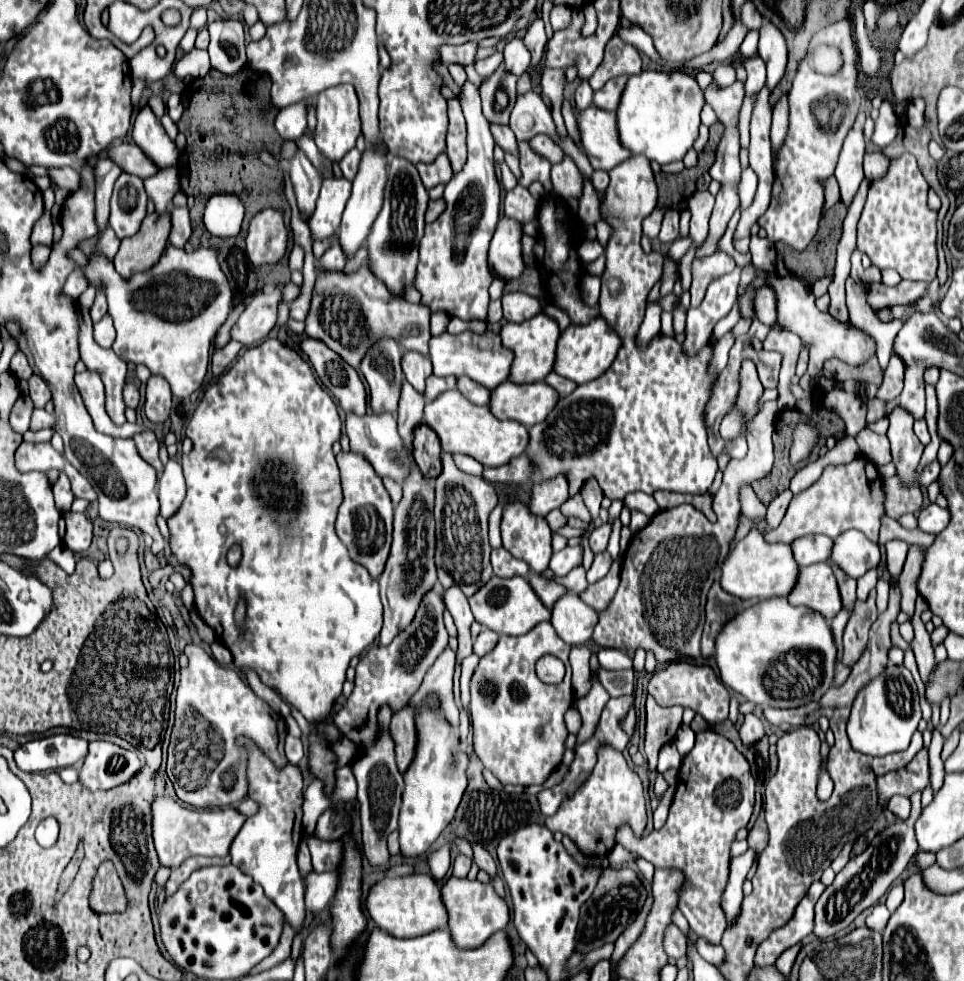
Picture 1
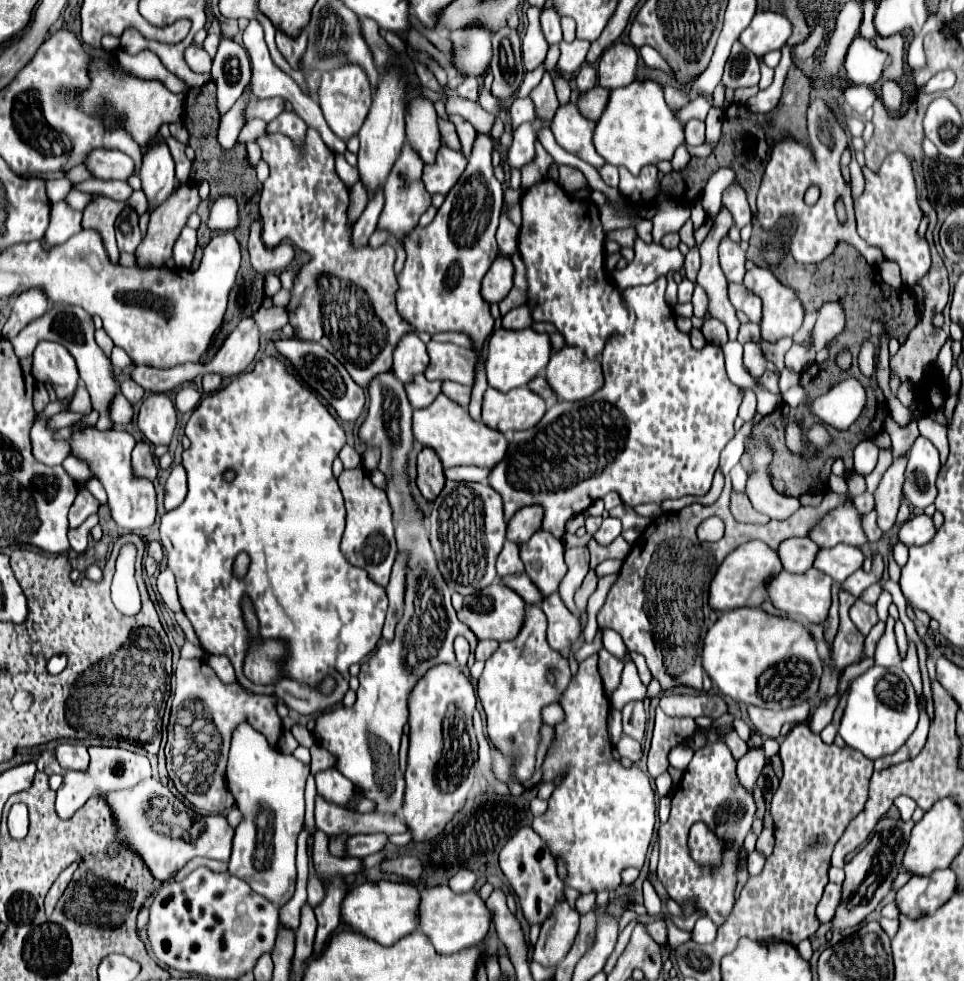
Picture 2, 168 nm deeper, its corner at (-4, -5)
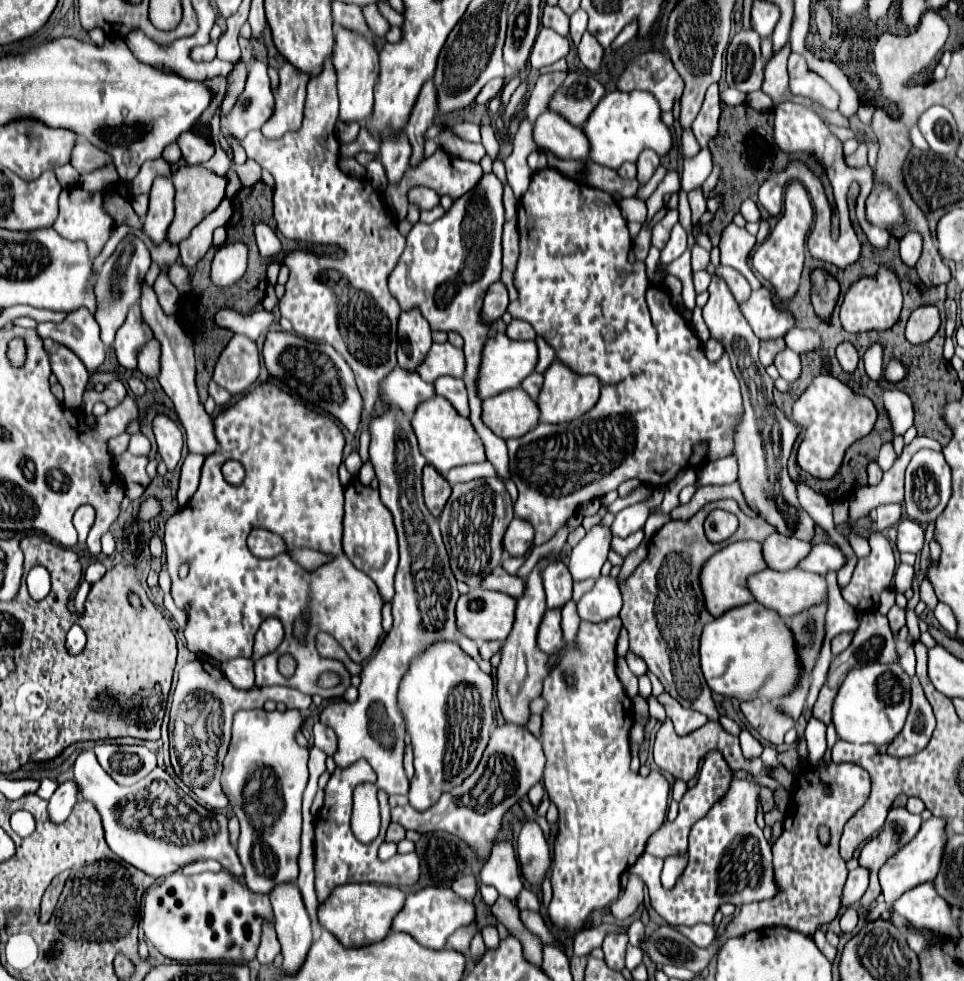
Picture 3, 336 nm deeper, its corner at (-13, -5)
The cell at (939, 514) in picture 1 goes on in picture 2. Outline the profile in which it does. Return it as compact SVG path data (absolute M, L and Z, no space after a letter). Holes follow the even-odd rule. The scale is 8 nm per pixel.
M919 514L919 516L913 516L913 518L909 518L907 522L901 524L901 528L897 532L897 538L905 546L921 546L921 544L931 542L935 532L937 530L933 526L933 520L925 514Z

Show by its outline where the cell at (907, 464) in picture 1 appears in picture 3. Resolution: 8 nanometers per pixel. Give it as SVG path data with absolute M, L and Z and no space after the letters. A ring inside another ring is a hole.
M882 504L876 508L876 528L882 532L886 528L892 528L902 518L902 506L900 504Z

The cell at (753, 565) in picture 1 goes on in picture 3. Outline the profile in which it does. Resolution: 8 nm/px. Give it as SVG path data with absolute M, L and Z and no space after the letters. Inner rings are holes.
M734 542L734 544L728 544L724 550L720 550L720 554L714 554L708 560L708 566L704 566L704 574L700 574L700 584L704 590L708 612L714 618L718 618L736 606L744 606L744 604L752 602L754 596L752 596L746 580L748 580L748 576L762 572L766 568L768 568L768 564L762 556L760 542Z

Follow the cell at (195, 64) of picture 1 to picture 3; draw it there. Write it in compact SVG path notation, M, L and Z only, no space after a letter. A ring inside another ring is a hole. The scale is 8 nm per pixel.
M209 42L207 45L202 47L196 47L191 51L191 58L195 61L212 61L216 58L216 45Z

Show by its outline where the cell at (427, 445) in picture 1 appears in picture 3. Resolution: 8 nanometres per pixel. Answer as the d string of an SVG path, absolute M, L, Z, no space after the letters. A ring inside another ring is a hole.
M432 464L424 466L424 500L428 510L438 518L446 500L450 498L450 484L448 480L432 468Z

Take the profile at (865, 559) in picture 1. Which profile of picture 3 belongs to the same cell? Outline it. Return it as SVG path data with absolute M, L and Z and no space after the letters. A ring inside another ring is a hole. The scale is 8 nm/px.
M830 542L824 544L816 544L812 548L812 554L808 554L808 558L804 558L804 562L800 562L802 570L810 570L814 574L822 574L826 576L828 572L838 572L846 566L846 556L844 552Z

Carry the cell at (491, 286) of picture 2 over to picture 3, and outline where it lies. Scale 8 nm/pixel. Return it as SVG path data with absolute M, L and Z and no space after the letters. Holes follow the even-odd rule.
M498 280L488 288L488 294L484 298L484 320L490 324L490 322L502 318L506 308L508 308L508 290L506 290L504 282Z

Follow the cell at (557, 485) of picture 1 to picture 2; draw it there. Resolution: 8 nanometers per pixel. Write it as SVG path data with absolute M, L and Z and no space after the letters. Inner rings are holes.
M527 506L523 510L517 510L507 524L507 540L515 544L525 544L541 528L541 520L543 520L541 506Z

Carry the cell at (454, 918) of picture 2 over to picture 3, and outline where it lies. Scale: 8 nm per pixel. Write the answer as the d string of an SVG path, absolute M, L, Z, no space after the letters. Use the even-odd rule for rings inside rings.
M428 886L416 894L408 894L404 902L404 910L396 916L396 922L392 924L392 930L400 930L406 934L412 934L422 946L432 950L446 948L448 938L464 928L476 922L476 906L472 900L460 898L452 888L440 888L440 886Z

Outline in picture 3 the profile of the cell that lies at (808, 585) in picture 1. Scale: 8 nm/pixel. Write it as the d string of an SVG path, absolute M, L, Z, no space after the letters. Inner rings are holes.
M762 570L758 574L752 574L748 578L748 588L754 594L754 600L758 600L762 606L774 610L780 614L780 618L790 618L794 614L800 614L812 606L818 606L828 598L828 584L826 578L820 574L804 572L804 570L788 570L788 572L776 572L776 570Z

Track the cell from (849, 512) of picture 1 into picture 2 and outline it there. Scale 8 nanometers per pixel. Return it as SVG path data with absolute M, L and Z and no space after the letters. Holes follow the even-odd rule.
M851 502L839 506L837 510L831 510L823 518L823 522L815 526L815 530L811 530L809 538L813 538L821 548L831 548L837 544L867 544L867 538L859 522L859 512Z

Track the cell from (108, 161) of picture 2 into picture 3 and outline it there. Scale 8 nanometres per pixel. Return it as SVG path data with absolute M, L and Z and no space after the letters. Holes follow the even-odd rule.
M80 140L76 144L76 150L72 150L72 166L80 172L80 174L86 174L86 172L94 172L94 170L100 170L104 168L106 164L110 164L112 158L108 156L108 152L92 146L90 142L86 140Z

